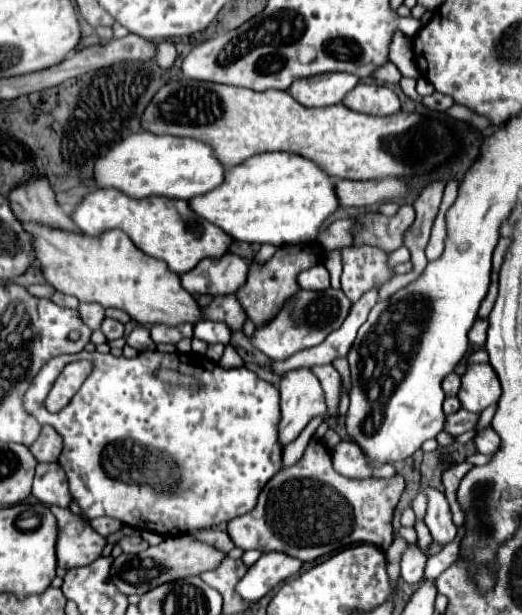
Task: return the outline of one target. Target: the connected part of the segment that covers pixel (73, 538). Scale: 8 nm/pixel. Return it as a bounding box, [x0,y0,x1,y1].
[50,507,106,569]

